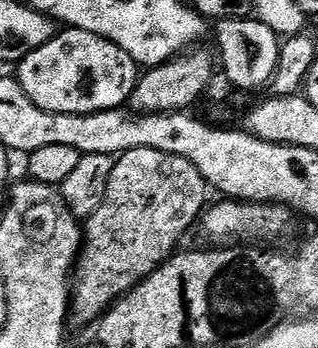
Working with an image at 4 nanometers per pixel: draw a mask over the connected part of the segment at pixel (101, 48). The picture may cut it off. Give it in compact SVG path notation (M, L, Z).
M63 29L45 45L31 51L17 64L17 78L21 89L41 109L58 115L92 115L98 111L114 111L124 106L123 102L134 96L137 86L137 65L125 49L113 41L88 31Z

